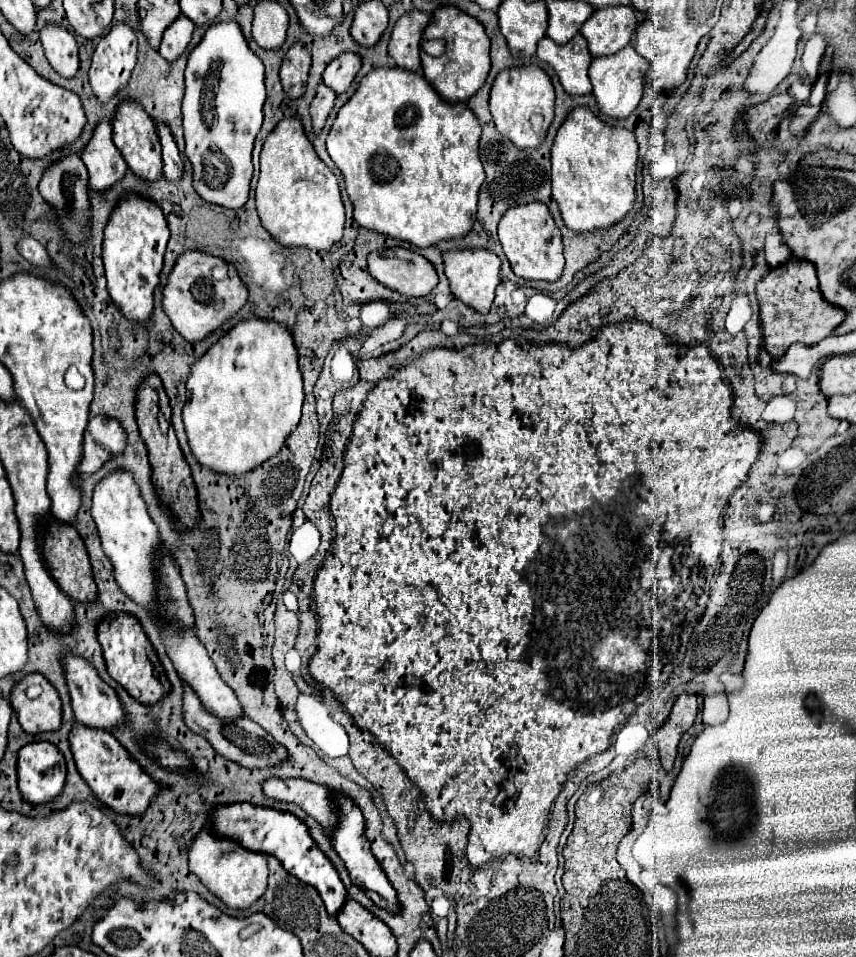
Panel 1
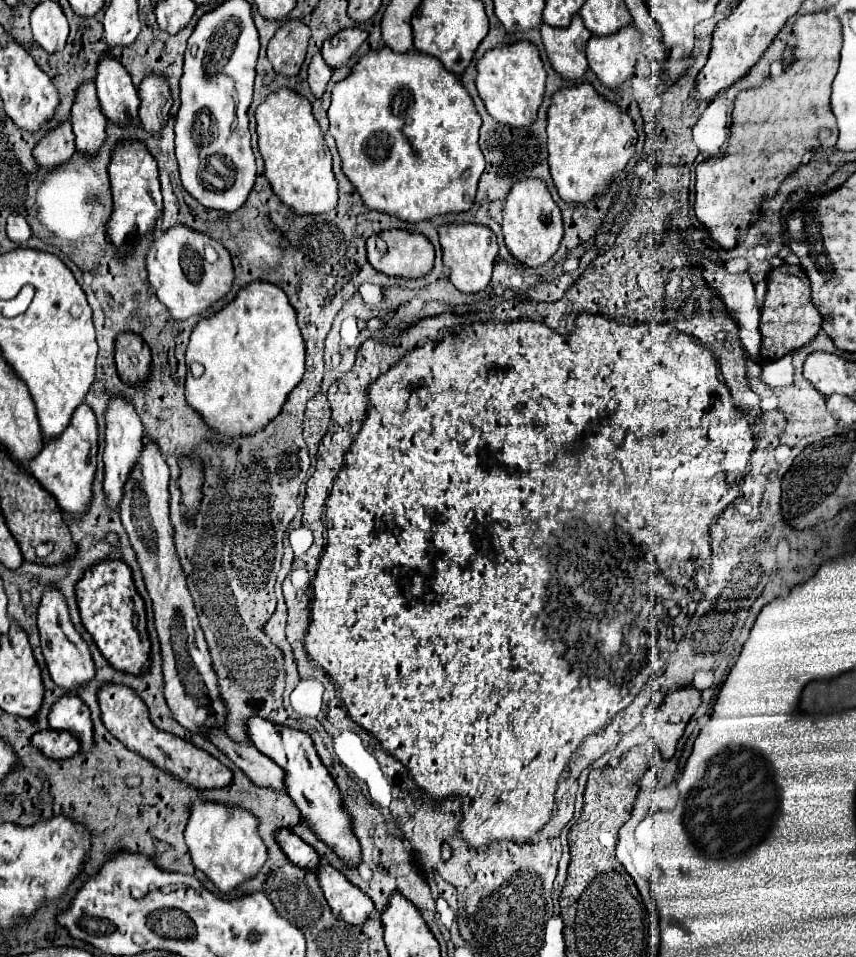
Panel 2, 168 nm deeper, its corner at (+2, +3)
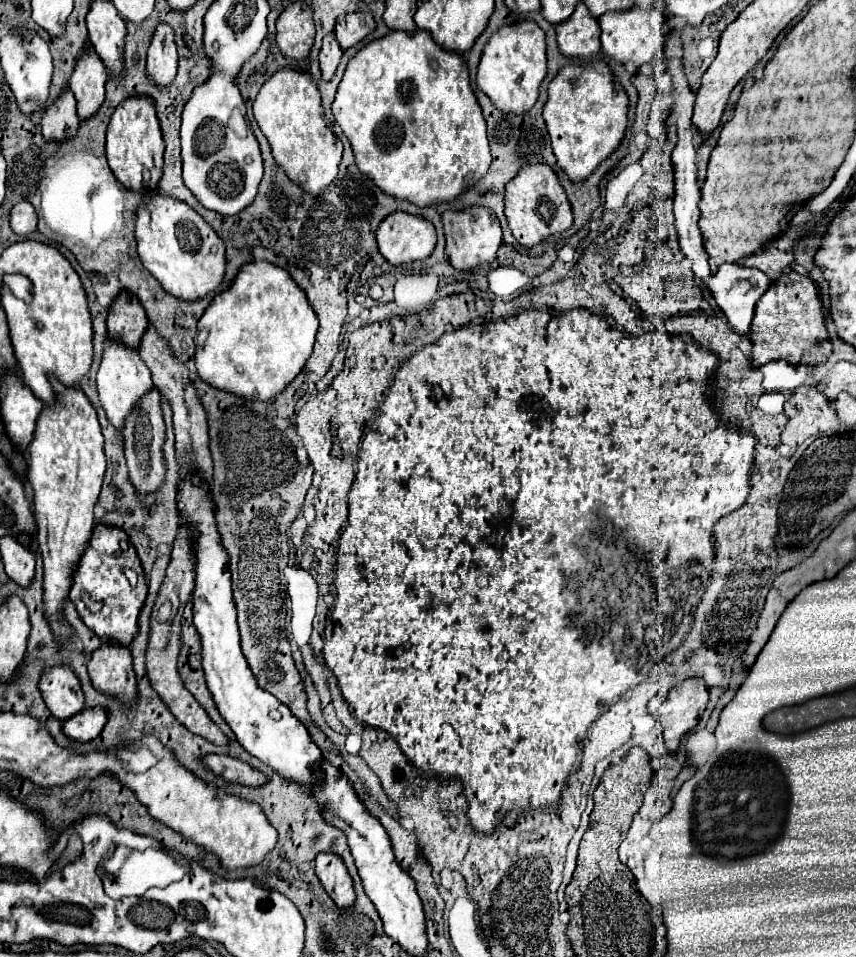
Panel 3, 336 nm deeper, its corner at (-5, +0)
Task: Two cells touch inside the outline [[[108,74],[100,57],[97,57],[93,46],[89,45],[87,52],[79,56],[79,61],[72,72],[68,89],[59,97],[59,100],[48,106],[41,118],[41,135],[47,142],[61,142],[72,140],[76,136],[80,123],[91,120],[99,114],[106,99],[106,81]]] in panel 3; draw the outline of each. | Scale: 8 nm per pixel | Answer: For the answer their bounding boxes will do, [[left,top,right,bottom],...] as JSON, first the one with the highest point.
[[69,46,108,121],[41,89,80,142]]

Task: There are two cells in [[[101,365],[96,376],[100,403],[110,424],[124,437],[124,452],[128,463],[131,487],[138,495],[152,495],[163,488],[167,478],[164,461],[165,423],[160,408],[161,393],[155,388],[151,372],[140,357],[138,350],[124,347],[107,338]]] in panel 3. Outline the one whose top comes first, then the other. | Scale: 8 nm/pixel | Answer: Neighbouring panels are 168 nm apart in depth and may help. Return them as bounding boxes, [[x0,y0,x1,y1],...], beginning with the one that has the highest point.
[[96,338,155,434],[124,388,167,495]]

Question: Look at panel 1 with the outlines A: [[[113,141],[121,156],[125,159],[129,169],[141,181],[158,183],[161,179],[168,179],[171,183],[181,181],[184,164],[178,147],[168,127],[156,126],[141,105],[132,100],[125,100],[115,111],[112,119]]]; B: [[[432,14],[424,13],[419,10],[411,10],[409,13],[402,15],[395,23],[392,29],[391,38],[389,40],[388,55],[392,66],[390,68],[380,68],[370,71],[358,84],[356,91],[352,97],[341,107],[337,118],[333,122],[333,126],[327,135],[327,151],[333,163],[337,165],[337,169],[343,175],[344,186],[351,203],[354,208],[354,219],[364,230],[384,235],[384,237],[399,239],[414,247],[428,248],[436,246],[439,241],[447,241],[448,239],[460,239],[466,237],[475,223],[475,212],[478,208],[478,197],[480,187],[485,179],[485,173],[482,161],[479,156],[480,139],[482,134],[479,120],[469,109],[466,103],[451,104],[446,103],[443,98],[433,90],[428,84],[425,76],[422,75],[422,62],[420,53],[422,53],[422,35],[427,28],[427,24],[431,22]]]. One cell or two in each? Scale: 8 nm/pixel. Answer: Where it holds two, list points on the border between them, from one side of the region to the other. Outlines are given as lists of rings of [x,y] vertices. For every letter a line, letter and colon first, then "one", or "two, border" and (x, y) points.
A: two, border (158, 126), (157, 134), (161, 147), (164, 177)
B: two, border (392, 66), (407, 70), (421, 72)

